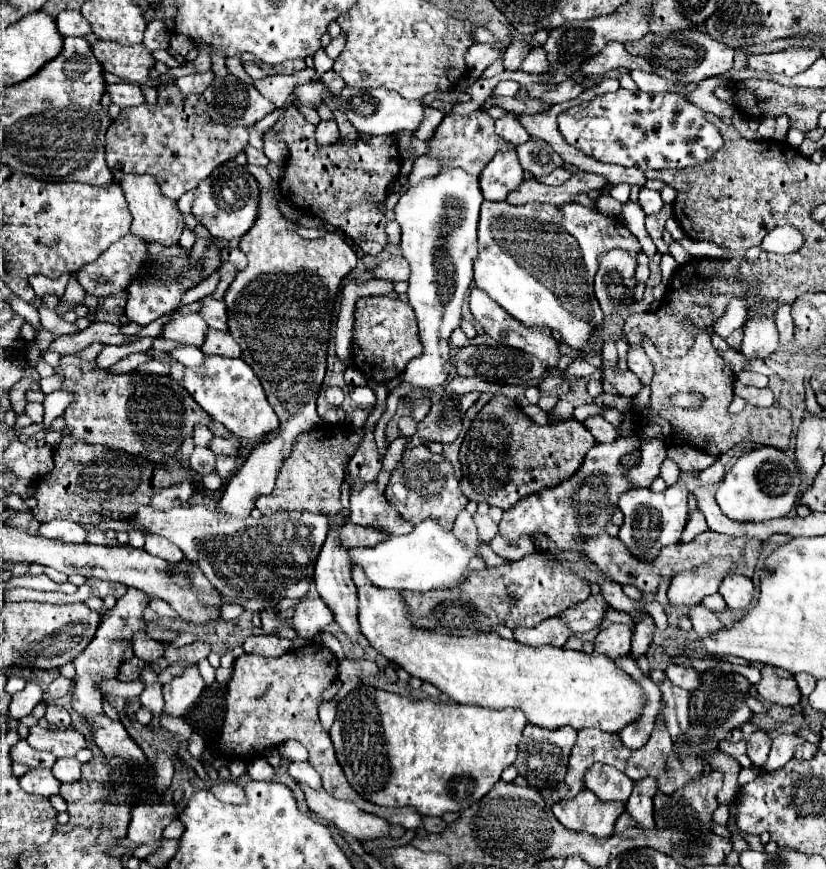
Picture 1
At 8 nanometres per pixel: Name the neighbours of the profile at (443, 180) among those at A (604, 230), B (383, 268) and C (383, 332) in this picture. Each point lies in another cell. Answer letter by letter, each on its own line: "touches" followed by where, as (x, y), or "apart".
A: touches (477, 243)
B: touches (408, 265)
C: touches (418, 337)

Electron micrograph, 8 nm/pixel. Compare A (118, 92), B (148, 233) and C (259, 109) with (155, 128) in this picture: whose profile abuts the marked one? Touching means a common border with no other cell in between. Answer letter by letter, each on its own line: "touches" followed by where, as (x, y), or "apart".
A: touches (132, 106)
B: touches (155, 181)
C: touches (218, 122)

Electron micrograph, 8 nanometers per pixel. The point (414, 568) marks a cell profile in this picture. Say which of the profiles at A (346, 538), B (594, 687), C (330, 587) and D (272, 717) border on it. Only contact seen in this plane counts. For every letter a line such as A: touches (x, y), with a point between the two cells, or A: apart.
A: touches (366, 547)
B: touches (374, 585)
C: touches (348, 559)
D: apart

